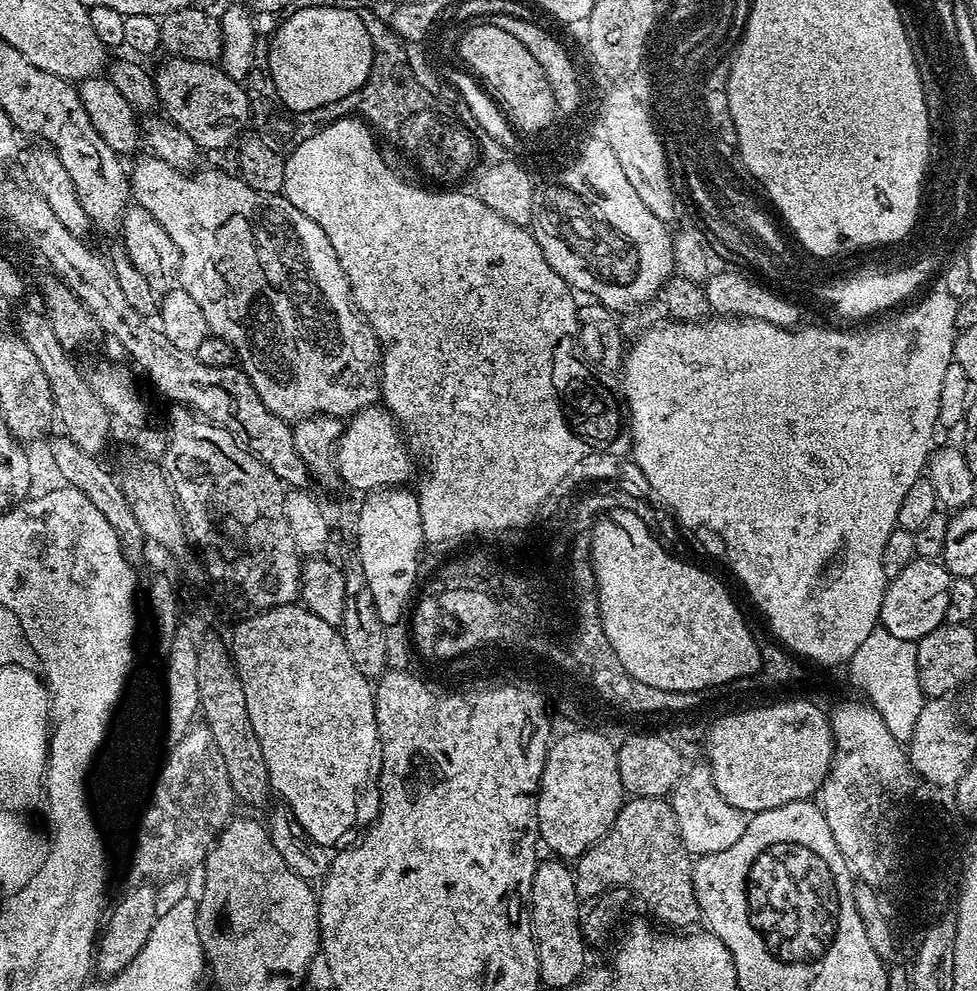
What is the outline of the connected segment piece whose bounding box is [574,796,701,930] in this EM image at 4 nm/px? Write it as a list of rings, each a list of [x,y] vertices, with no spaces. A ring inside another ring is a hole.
[[[658,796],[628,798],[608,833],[575,861],[576,893],[582,898],[599,898],[610,886],[626,888],[648,903],[661,925],[672,930],[688,930],[695,920],[701,919],[694,892],[693,863],[692,853],[686,850],[680,837],[671,803]]]

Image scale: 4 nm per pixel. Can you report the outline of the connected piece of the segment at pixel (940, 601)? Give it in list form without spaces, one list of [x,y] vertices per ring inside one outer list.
[[[912,560],[910,566],[902,570],[902,574],[893,576],[888,581],[880,611],[882,628],[895,638],[913,642],[930,634],[930,630],[939,628],[945,623],[946,606],[950,606],[950,586],[953,579],[940,560]]]

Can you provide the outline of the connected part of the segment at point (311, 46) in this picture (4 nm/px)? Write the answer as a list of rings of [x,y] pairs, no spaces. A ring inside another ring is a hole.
[[[320,4],[317,8],[298,8],[283,17],[268,52],[266,72],[285,109],[297,108],[310,114],[328,102],[358,91],[366,83],[372,64],[372,44],[355,7],[327,8]]]

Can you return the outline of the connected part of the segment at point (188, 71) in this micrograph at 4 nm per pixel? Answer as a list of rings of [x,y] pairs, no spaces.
[[[174,56],[165,61],[154,72],[156,99],[163,115],[186,130],[201,150],[231,145],[250,124],[245,85],[231,80],[223,68],[206,60],[183,60],[181,56]]]

